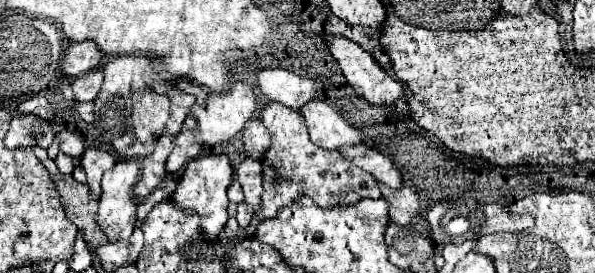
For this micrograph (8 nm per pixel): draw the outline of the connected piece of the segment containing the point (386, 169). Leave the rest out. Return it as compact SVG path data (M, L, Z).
M360 143L360 145L354 145L354 147L342 147L340 153L346 155L346 159L354 161L366 173L374 175L380 183L384 183L392 189L402 187L402 173L394 167L390 157L382 155L380 151L374 151L372 147Z

